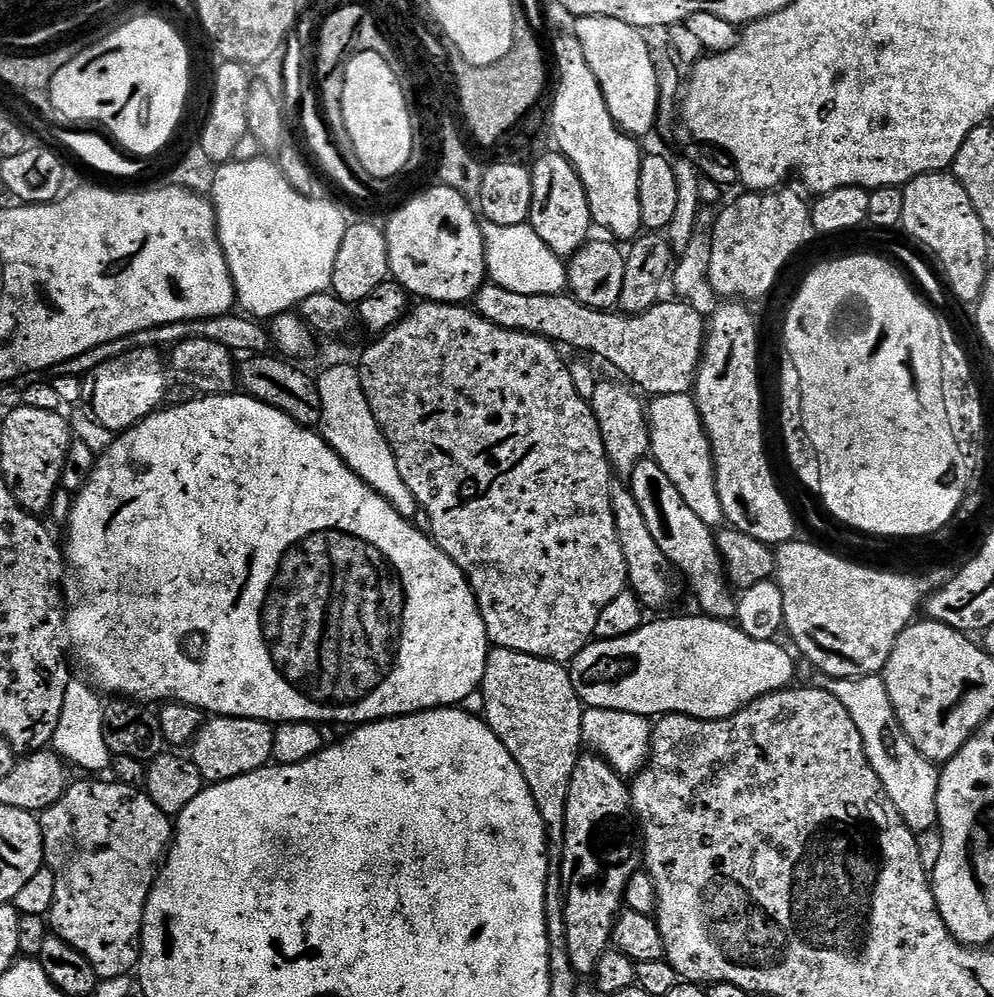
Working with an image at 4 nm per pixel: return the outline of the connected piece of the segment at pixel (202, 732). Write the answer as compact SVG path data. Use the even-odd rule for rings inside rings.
M212 716L205 719L204 725L196 731L190 745L190 758L208 784L221 784L230 778L238 778L242 774L269 767L273 750L274 728L266 721Z

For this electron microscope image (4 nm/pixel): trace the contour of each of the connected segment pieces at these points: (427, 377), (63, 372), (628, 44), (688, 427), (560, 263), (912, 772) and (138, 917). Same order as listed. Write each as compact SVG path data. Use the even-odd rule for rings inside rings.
M420 302L417 305L417 308L415 305L408 315L400 323L395 324L390 331L383 333L379 338L373 339L376 341L361 354L360 360L358 359L360 381L362 382L362 390L366 394L366 402L370 402L370 410L398 462L398 474L402 474L402 482L406 482L406 486L410 486L410 494L414 494L417 505L422 509L422 512L428 515L428 524L432 527L430 529L432 539L464 571L464 577L468 579L468 585L471 586L472 592L476 596L476 604L480 608L480 613L484 619L489 641L497 648L518 650L522 654L530 654L543 660L554 660L557 664L567 665L596 636L598 614L602 614L602 610L606 610L606 605L609 602L614 602L614 598L618 598L618 594L622 594L628 588L628 567L626 566L626 558L622 554L622 546L618 542L618 532L615 530L614 510L611 509L610 486L614 479L614 473L607 460L606 450L603 448L598 422L595 421L589 401L584 400L582 394L578 394L578 390L574 390L574 378L572 377L569 361L564 361L563 354L565 355L565 353L553 341L541 336L531 336L525 332L515 332L514 330L494 326L494 322L482 318L479 312L462 304Z
M229 314L227 316L215 316L209 320L187 320L186 322L174 322L173 324L167 324L166 326L158 326L157 328L151 328L150 330L142 330L138 334L129 336L126 340L115 340L109 344L103 344L102 346L94 346L94 350L86 350L86 354L78 354L78 358L70 358L66 362L56 365L54 372L56 376L79 376L84 377L90 370L94 370L98 366L102 366L102 362L110 362L115 356L121 356L127 352L132 351L134 348L158 348L161 350L167 349L174 344L181 344L186 342L190 338L207 338L210 342L218 342L218 346L226 346L226 350L230 350L234 354L241 354L245 357L250 356L262 356L265 355L273 347L272 337L269 329L264 328L259 319L253 318L247 314Z
M582 16L575 21L574 31L578 42L582 42L582 54L586 54L586 62L590 62L590 70L594 70L594 78L598 78L598 86L602 86L602 94L606 98L606 106L614 118L614 122L622 131L633 138L640 138L656 126L656 115L659 108L658 77L655 74L654 53L648 49L644 41L645 33L641 29L630 26L626 22L618 22L618 18L602 18L601 16Z
M666 394L655 397L651 403L646 408L652 435L651 459L656 460L658 466L666 470L670 482L678 486L682 502L686 502L686 506L690 506L690 510L694 510L694 514L698 514L698 518L702 518L709 528L719 529L725 518L716 489L716 466L695 399L689 394Z
M485 223L484 253L488 263L487 279L506 290L515 290L518 294L554 294L561 295L568 288L568 269L565 261L534 234L532 225L494 226Z
M883 675L861 676L855 680L839 680L833 676L824 676L822 686L842 706L846 706L846 714L854 718L854 726L858 726L858 734L862 734L862 746L866 750L866 758L870 766L878 774L890 802L902 814L906 826L917 834L923 834L937 827L938 821L938 786L940 774L937 765L920 753L906 738L898 718L894 714L894 706L890 706L890 694L886 694Z
M104 778L84 779L88 780L69 783L58 803L39 813L38 819L44 835L44 863L56 876L51 931L84 955L99 979L105 981L137 971L146 902L172 843L174 824L145 791L115 782L107 784L100 780Z

